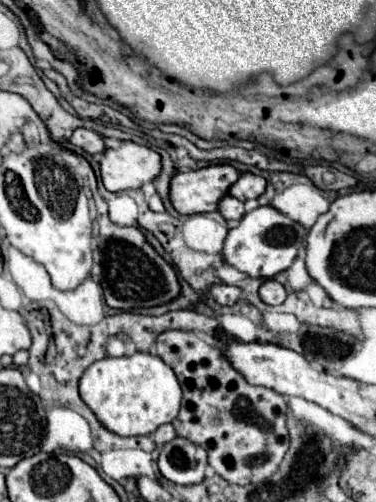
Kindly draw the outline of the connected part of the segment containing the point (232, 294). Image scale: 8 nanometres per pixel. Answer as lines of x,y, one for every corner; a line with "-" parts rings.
215,283
209,287
209,293
213,295
213,299
219,303
219,305
235,305
239,295
241,295
241,289
239,287
233,287
233,285
223,285
223,283

